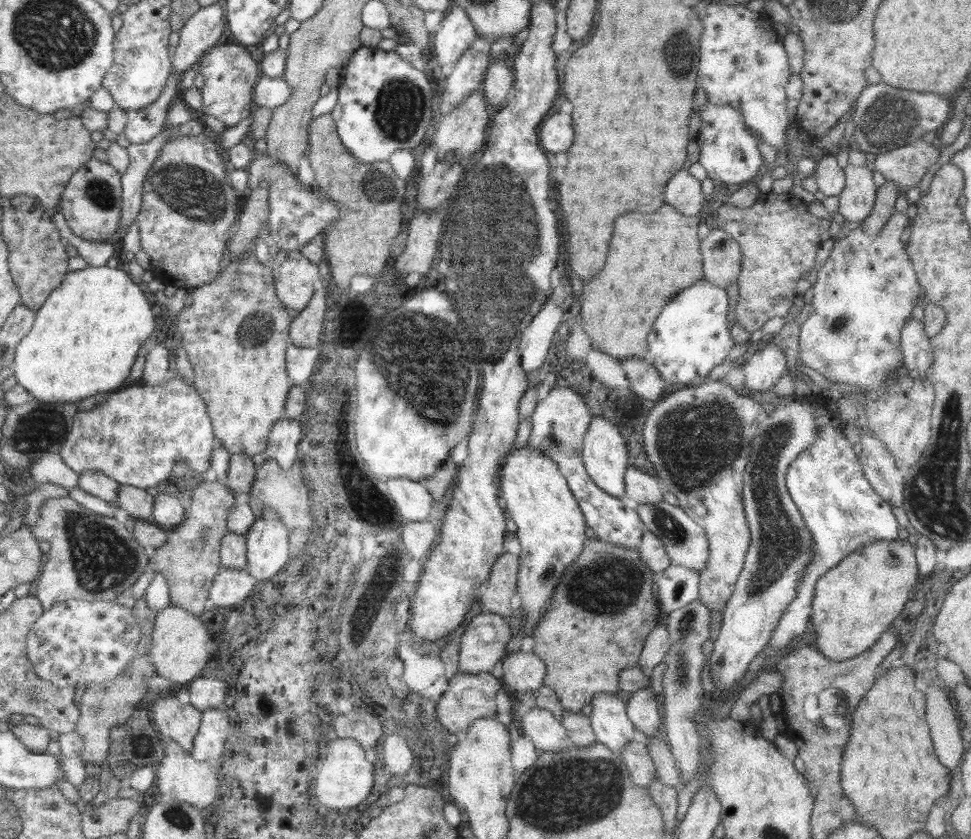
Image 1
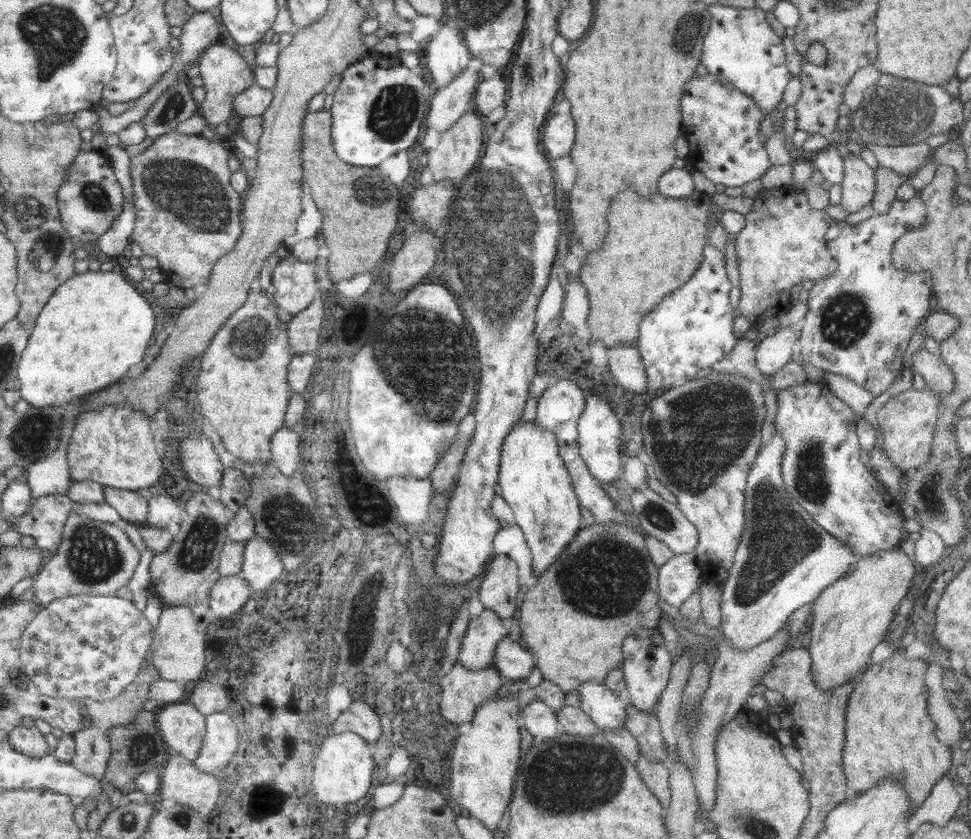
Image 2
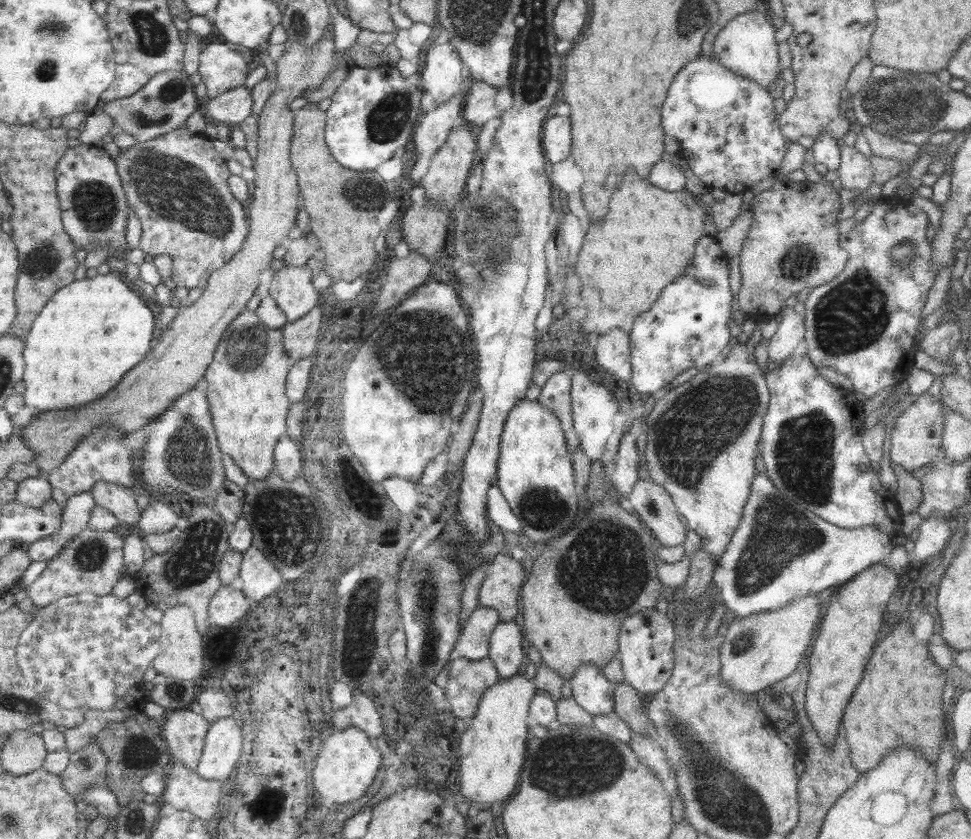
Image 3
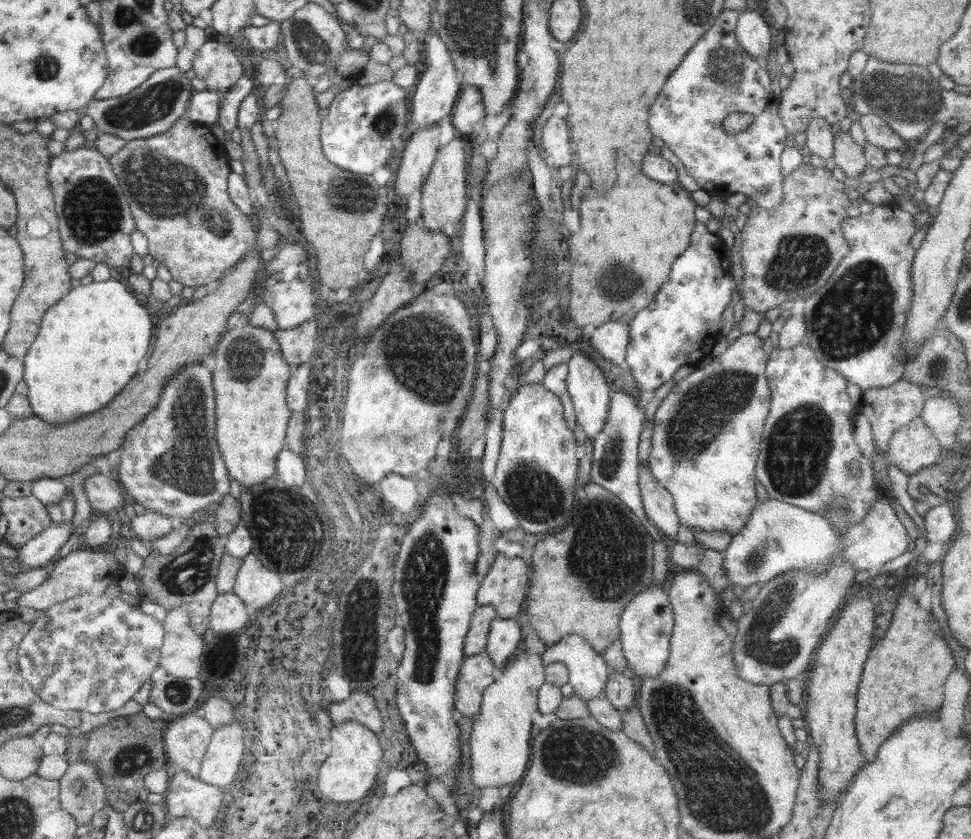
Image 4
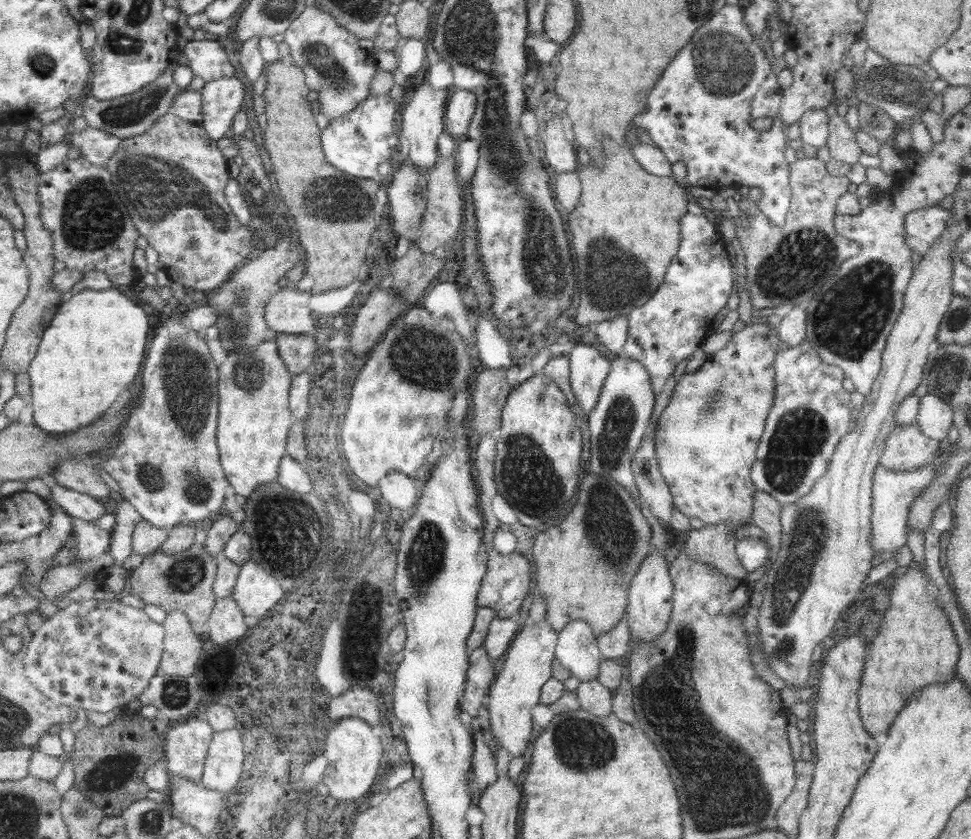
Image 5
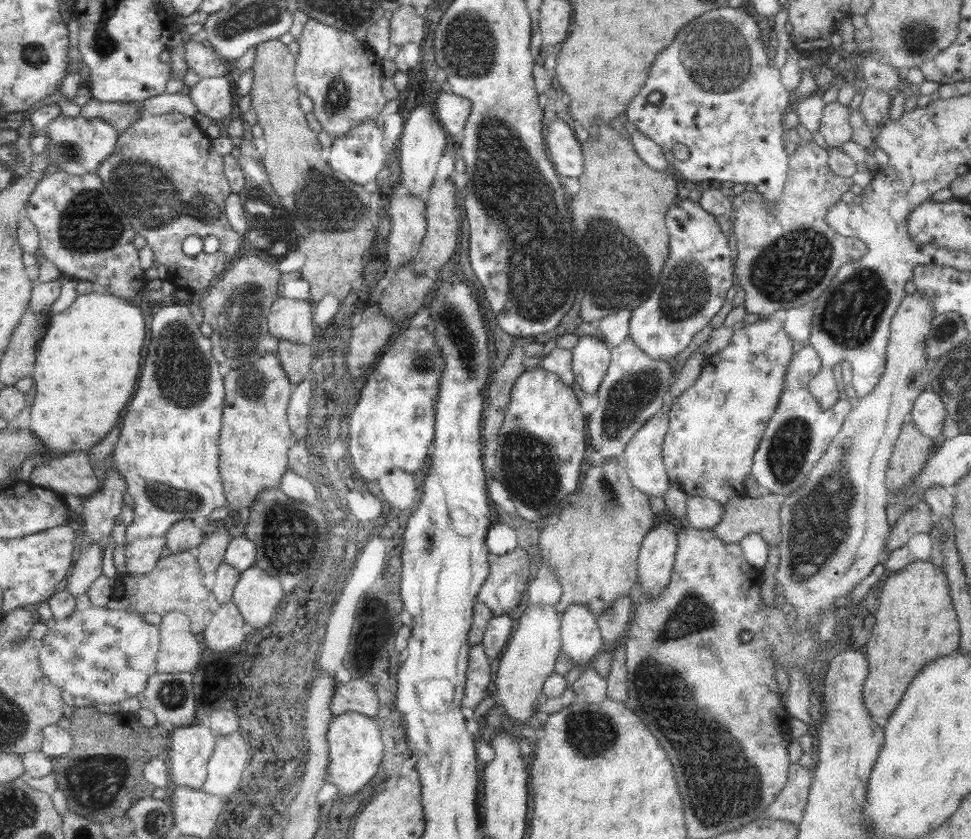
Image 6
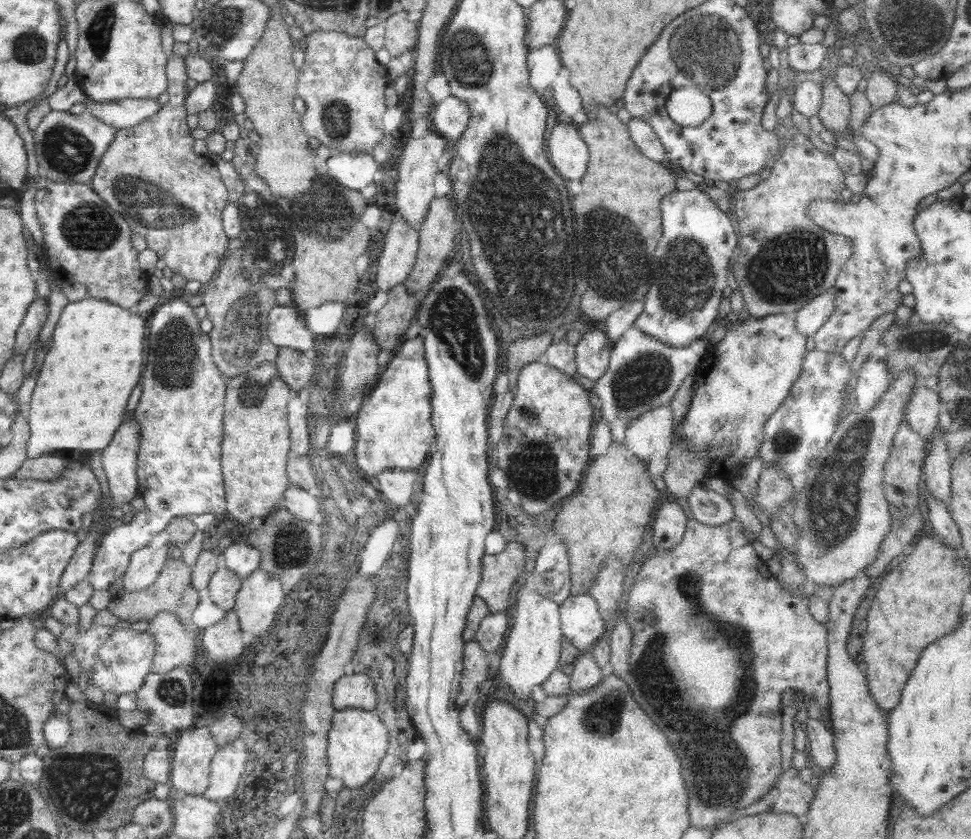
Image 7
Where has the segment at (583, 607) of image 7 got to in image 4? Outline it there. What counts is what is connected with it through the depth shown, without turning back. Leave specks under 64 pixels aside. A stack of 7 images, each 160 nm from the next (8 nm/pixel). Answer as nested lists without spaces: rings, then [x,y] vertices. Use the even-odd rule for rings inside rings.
[[[571,634],[548,645],[546,652],[541,654],[544,667],[554,662],[566,665],[568,684],[572,684],[574,694],[586,702],[604,696],[610,669],[590,647],[582,636]]]

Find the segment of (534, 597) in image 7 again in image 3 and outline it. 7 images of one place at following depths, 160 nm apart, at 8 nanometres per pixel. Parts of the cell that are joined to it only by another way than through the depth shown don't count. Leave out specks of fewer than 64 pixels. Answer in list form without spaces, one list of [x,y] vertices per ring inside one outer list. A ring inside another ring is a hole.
[[[516,673],[508,680],[499,679],[496,684],[489,686],[481,696],[472,724],[462,733],[459,744],[461,764],[461,792],[462,796],[475,807],[488,807],[494,803],[502,803],[516,790],[520,772],[524,764],[528,738],[529,708],[533,696],[537,692],[533,679]]]

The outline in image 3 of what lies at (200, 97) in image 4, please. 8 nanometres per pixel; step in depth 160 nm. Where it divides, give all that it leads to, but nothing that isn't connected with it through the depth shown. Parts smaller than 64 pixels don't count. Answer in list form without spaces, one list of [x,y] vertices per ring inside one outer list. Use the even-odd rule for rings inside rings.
[[[239,86],[201,103],[201,110],[209,121],[241,123],[254,115],[254,97],[247,86]]]

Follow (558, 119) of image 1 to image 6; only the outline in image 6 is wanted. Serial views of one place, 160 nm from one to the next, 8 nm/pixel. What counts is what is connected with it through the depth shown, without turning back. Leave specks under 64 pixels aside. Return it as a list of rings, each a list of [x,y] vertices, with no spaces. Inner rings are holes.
[[[560,120],[550,123],[545,146],[558,174],[568,178],[578,178],[582,174],[584,160],[580,144],[574,140],[574,132],[568,124]]]

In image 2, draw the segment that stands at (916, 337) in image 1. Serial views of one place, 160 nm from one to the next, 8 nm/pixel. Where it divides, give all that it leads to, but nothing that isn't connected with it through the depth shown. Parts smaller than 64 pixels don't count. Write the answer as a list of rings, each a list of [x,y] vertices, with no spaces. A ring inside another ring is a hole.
[[[924,345],[914,353],[911,369],[922,376],[930,390],[947,394],[955,389],[955,376],[950,367],[940,355],[930,353]]]

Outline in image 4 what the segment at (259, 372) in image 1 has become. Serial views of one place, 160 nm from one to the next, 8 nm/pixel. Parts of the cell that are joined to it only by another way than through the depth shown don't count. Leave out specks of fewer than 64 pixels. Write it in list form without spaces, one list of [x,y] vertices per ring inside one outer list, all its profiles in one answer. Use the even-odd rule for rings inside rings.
[[[245,322],[232,330],[226,329],[217,349],[218,359],[214,371],[211,372],[213,389],[216,390],[217,445],[232,479],[238,481],[242,487],[262,484],[275,476],[278,453],[285,448],[287,424],[292,413],[287,405],[287,384],[292,366],[281,355],[280,345],[272,331]]]

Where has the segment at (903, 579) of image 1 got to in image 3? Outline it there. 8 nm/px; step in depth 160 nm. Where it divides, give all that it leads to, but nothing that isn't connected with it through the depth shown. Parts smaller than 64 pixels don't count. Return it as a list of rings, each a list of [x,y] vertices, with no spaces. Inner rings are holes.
[[[884,563],[875,564],[862,572],[856,574],[854,579],[842,584],[842,587],[831,596],[830,602],[826,607],[826,615],[821,615],[820,631],[818,637],[813,640],[808,660],[809,677],[806,683],[805,692],[805,711],[815,728],[817,735],[823,744],[833,744],[839,734],[839,726],[843,724],[843,714],[854,694],[856,687],[860,684],[866,664],[869,664],[876,646],[876,634],[882,628],[882,613],[889,604],[888,600],[896,591],[901,578],[901,573],[896,573],[892,567],[886,567]]]

